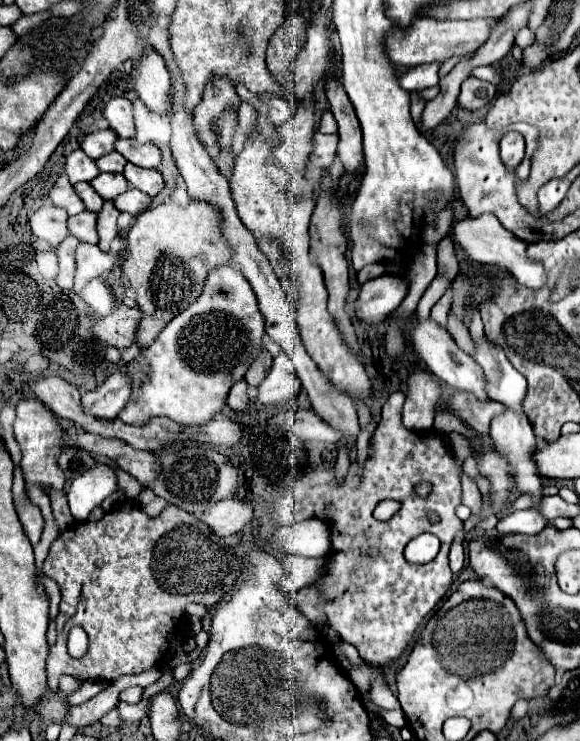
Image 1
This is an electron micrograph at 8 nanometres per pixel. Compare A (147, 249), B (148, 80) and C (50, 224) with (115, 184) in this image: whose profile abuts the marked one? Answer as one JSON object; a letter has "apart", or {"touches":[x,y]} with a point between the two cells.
{"A":"apart","B":"apart","C":"apart"}

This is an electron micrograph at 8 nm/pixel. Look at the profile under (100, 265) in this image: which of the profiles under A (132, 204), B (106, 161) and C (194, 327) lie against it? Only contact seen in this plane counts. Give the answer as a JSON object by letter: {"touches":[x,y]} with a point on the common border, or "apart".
{"A":"apart","B":"apart","C":"apart"}

